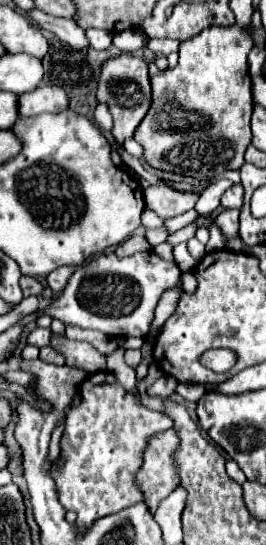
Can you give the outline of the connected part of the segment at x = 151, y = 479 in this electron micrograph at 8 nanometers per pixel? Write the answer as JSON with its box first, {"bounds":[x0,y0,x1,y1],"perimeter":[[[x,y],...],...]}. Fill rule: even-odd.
{"bounds":[135,431,179,513],"perimeter":[[[161,431],[161,435],[153,435],[151,443],[147,443],[147,451],[143,451],[143,467],[139,469],[139,475],[135,483],[139,483],[139,489],[143,491],[145,503],[151,513],[155,513],[155,507],[175,489],[179,483],[179,477],[173,469],[173,451],[179,445],[177,433]]]}

